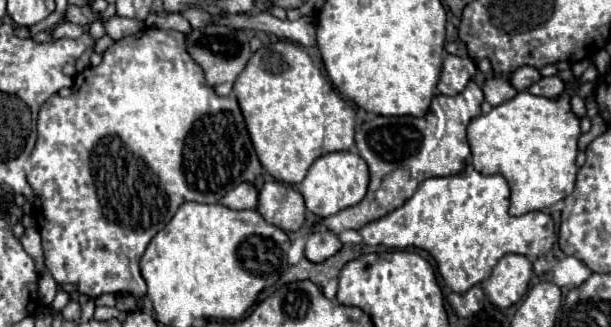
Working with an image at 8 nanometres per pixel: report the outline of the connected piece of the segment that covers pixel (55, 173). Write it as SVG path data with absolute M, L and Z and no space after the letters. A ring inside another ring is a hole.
M148 28L142 36L126 36L118 40L112 48L104 52L104 60L100 66L90 66L82 74L74 78L72 94L68 98L62 98L54 94L38 114L38 142L30 156L30 160L24 166L28 184L34 190L34 218L40 228L42 236L42 248L44 248L44 260L46 268L54 276L54 280L62 284L74 284L80 294L86 294L90 298L98 298L100 294L132 294L136 298L146 296L146 282L140 274L138 262L148 246L148 242L172 220L174 212L184 202L204 202L204 204L216 204L222 200L230 188L242 184L242 182L254 182L262 174L262 166L256 158L254 146L250 142L250 134L246 130L238 100L234 96L218 96L212 88L204 84L204 74L200 66L188 56L184 50L184 34L170 30L164 34L164 30Z

